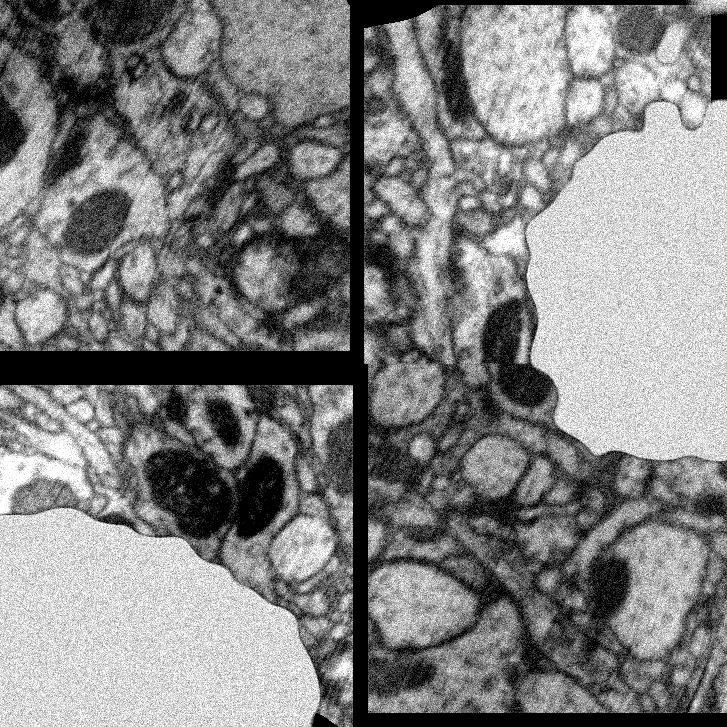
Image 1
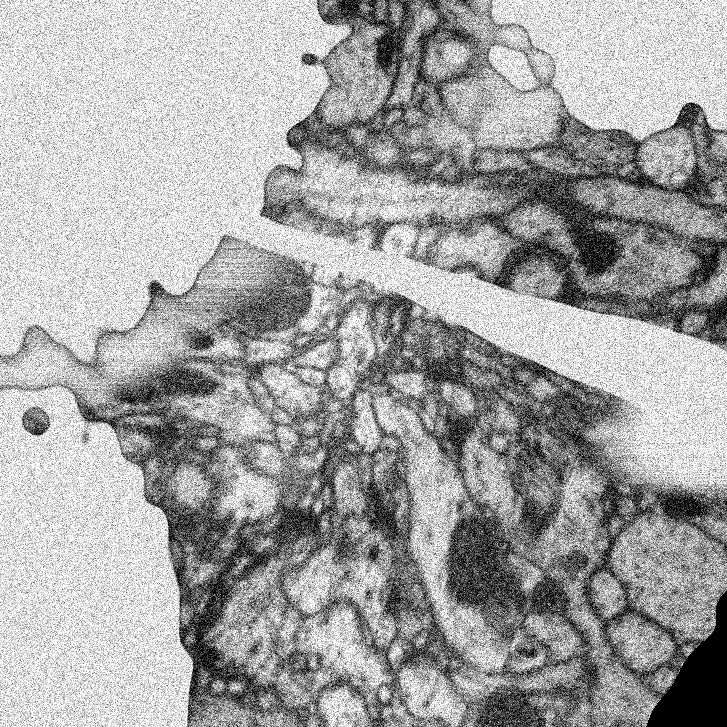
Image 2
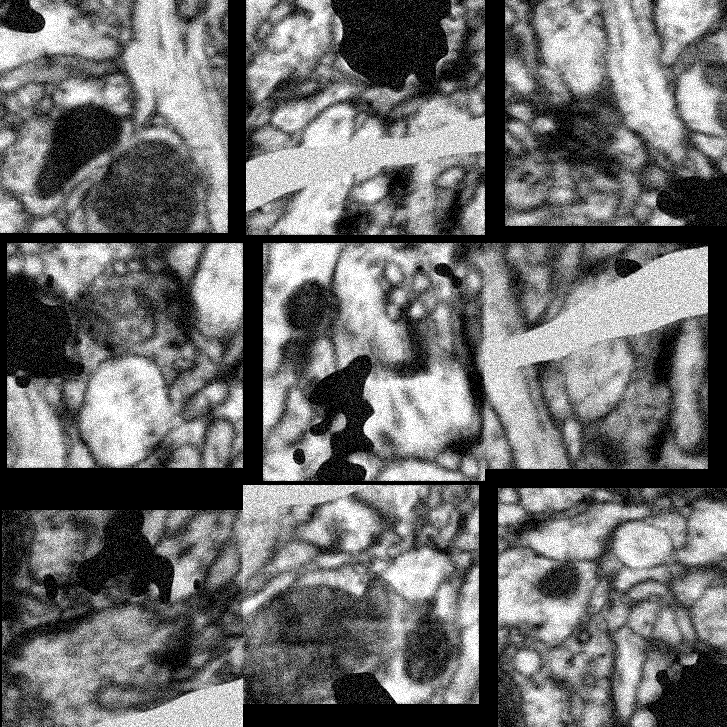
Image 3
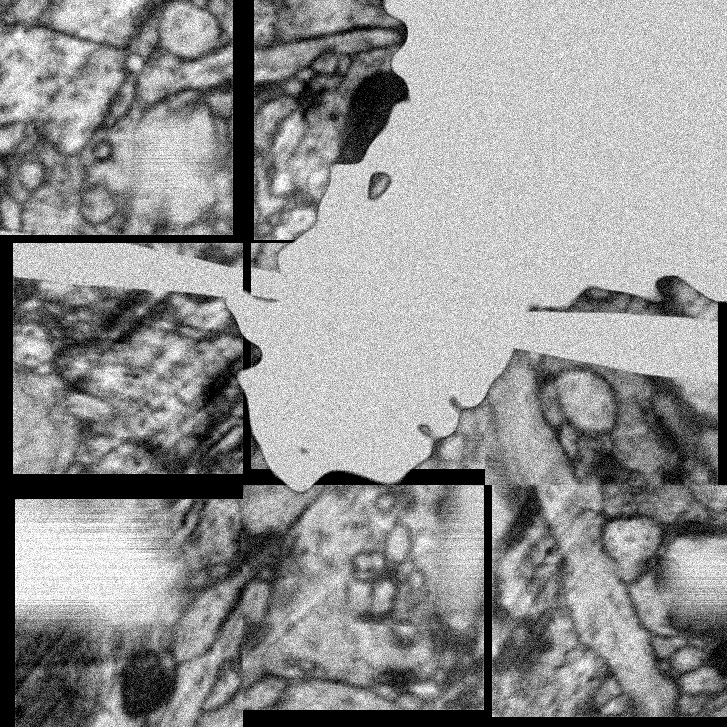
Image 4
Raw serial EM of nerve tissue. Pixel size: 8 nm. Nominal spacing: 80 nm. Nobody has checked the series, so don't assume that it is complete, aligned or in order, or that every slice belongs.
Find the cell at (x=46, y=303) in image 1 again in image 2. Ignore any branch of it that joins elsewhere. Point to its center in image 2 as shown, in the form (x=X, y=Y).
(x=366, y=431)

